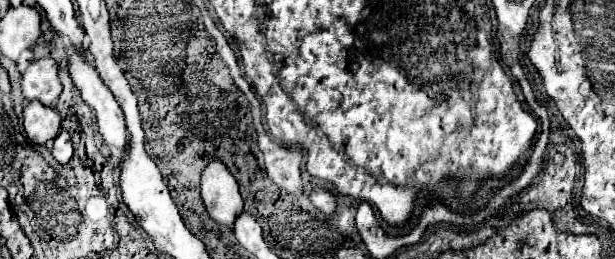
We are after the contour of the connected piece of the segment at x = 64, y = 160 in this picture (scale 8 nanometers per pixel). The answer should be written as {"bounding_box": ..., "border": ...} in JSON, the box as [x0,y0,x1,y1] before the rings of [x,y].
{"bounding_box":[52,130,74,164],"border":[[[62,130],[56,140],[54,140],[54,150],[52,150],[52,156],[60,162],[60,164],[68,164],[72,160],[72,154],[74,154],[74,148],[72,148],[72,140],[70,140],[70,134],[66,130]]]}

